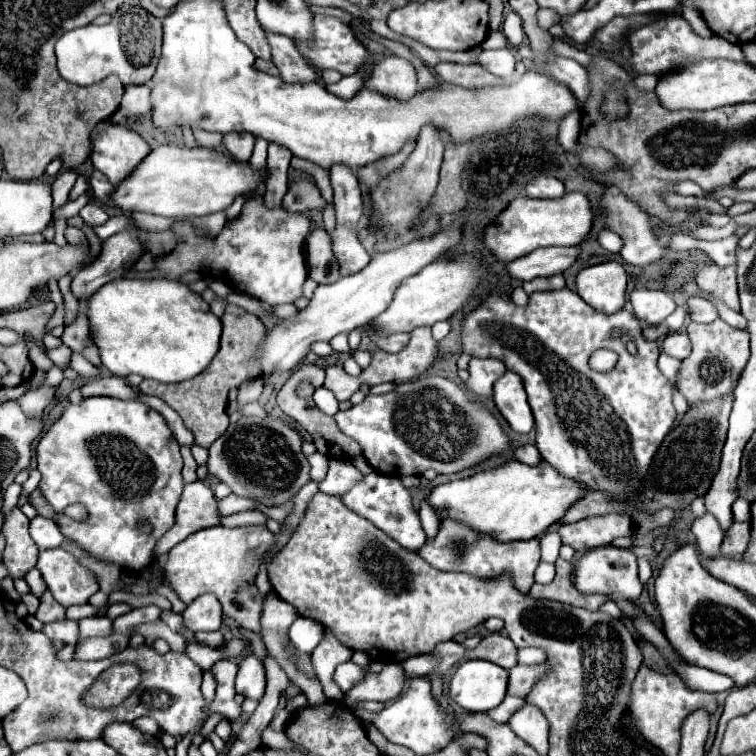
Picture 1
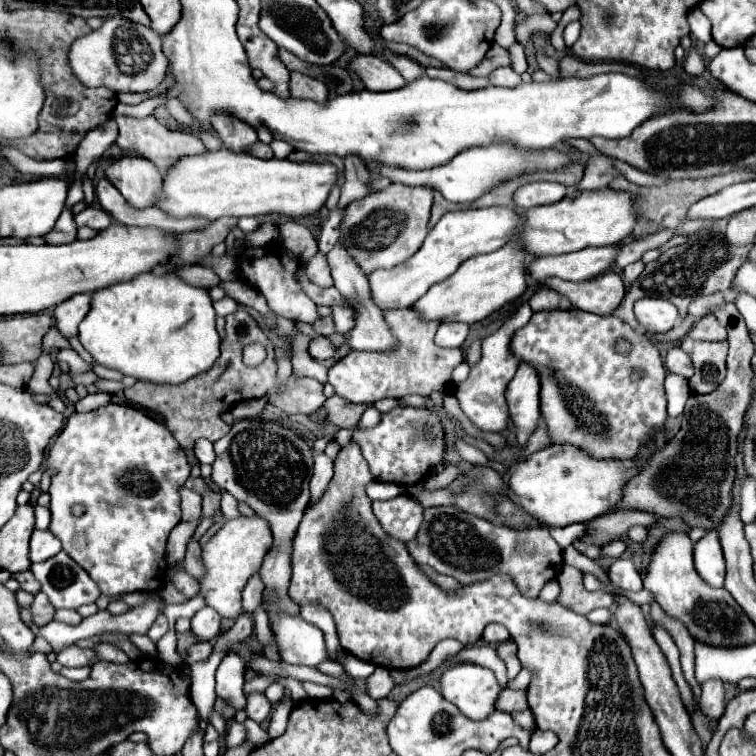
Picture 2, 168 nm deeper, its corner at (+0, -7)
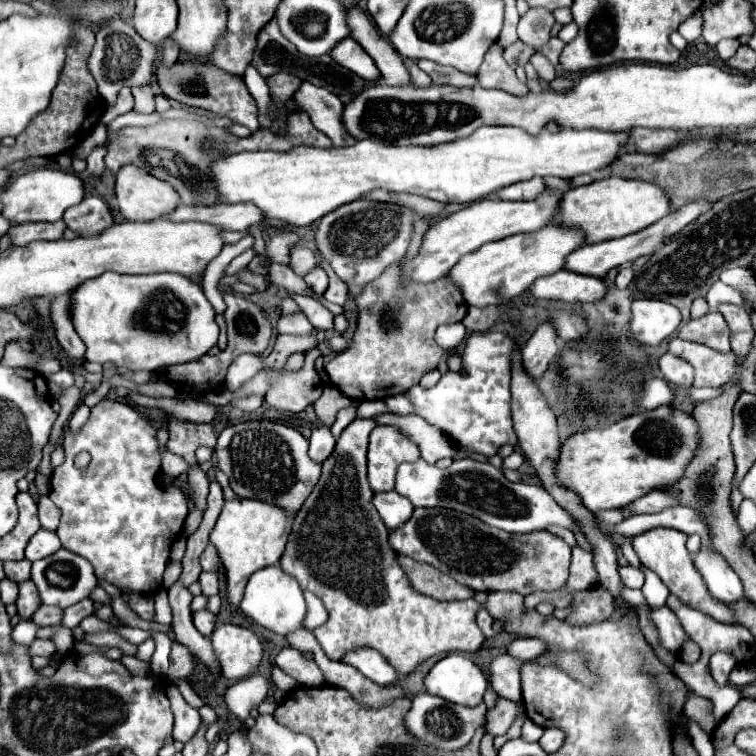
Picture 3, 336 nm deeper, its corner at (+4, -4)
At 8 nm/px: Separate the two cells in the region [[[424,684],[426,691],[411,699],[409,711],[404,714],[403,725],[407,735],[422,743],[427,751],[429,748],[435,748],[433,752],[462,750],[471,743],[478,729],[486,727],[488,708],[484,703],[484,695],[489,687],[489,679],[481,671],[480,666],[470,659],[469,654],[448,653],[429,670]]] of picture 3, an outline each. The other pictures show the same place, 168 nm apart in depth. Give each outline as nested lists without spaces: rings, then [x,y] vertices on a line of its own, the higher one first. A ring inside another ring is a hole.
[[[448,653],[429,670],[424,684],[426,692],[429,692],[429,694],[440,696],[448,702],[461,706],[475,707],[480,703],[484,703],[484,695],[489,687],[489,679],[481,671],[480,666],[470,659],[469,654]]]
[[[423,691],[411,699],[409,711],[403,717],[403,725],[407,735],[422,743],[427,751],[429,748],[435,748],[433,752],[456,751],[468,746],[478,729],[485,729],[486,714],[488,708],[485,703],[475,707],[461,706]]]

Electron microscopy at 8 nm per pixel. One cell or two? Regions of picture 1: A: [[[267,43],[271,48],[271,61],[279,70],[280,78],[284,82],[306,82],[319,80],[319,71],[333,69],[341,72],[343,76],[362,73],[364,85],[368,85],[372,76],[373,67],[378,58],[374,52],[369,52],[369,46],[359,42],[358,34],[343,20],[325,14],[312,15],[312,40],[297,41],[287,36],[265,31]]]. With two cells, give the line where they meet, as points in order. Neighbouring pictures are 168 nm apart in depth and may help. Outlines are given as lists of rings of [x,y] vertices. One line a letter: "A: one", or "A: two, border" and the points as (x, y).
A: two, border (292, 39), (291, 41), (297, 52), (318, 72)

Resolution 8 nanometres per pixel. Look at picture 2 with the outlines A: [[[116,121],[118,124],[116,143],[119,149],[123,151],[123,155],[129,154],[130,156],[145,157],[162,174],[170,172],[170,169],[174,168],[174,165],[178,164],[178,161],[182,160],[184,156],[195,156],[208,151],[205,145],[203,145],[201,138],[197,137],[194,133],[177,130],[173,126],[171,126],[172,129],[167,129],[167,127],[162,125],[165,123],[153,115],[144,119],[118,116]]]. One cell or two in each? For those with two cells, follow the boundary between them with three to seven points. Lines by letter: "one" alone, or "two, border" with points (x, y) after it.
A: one

